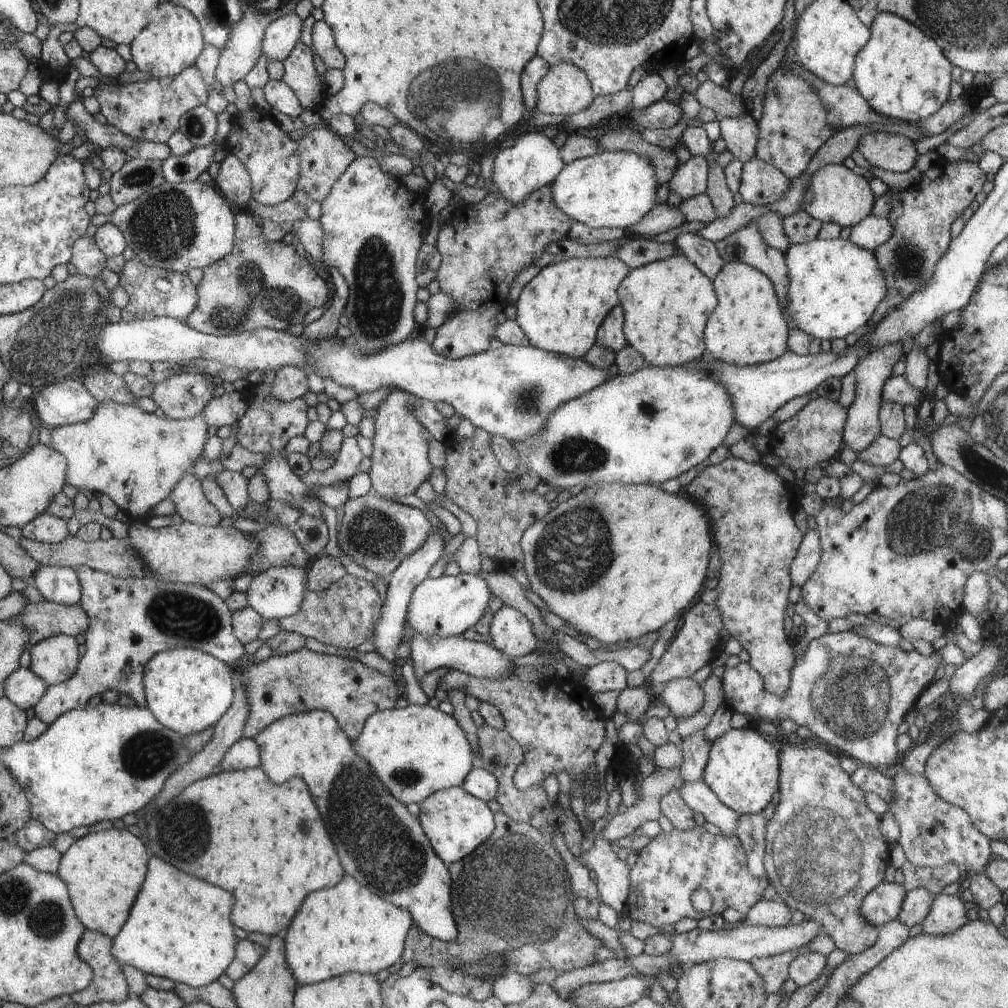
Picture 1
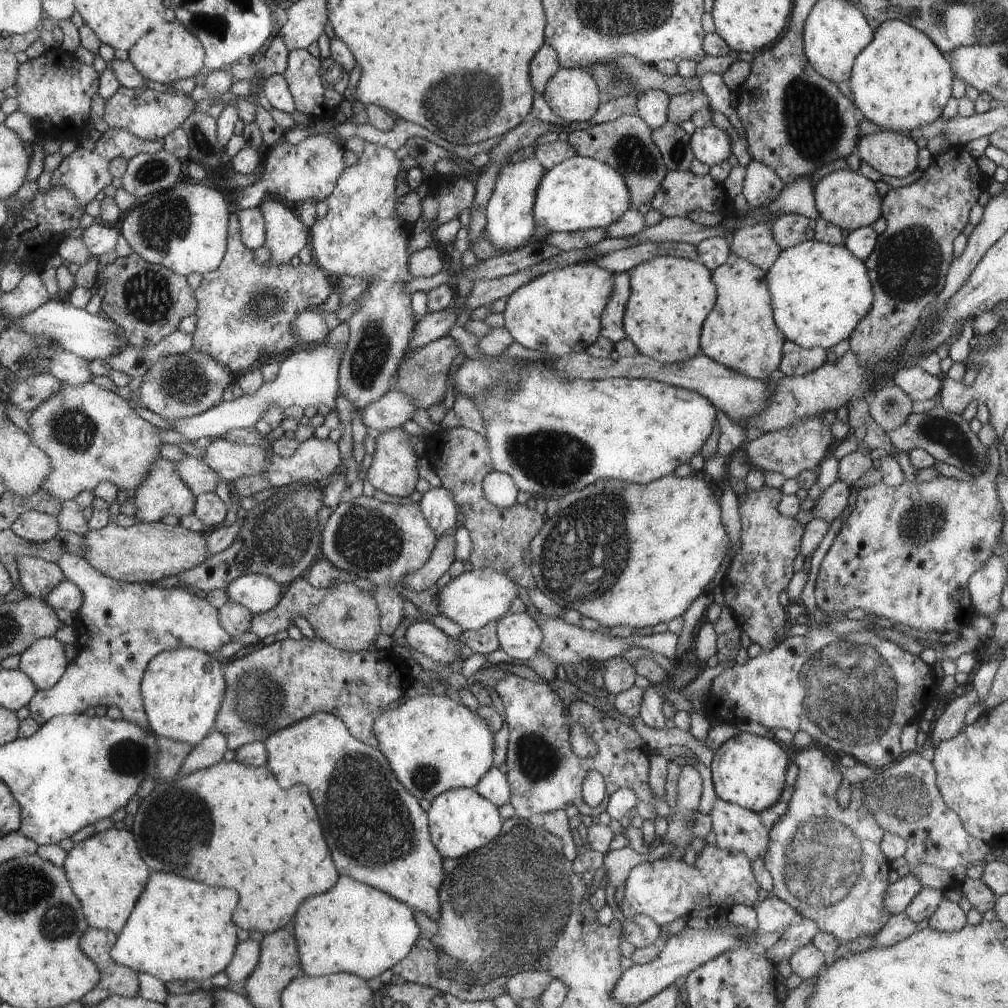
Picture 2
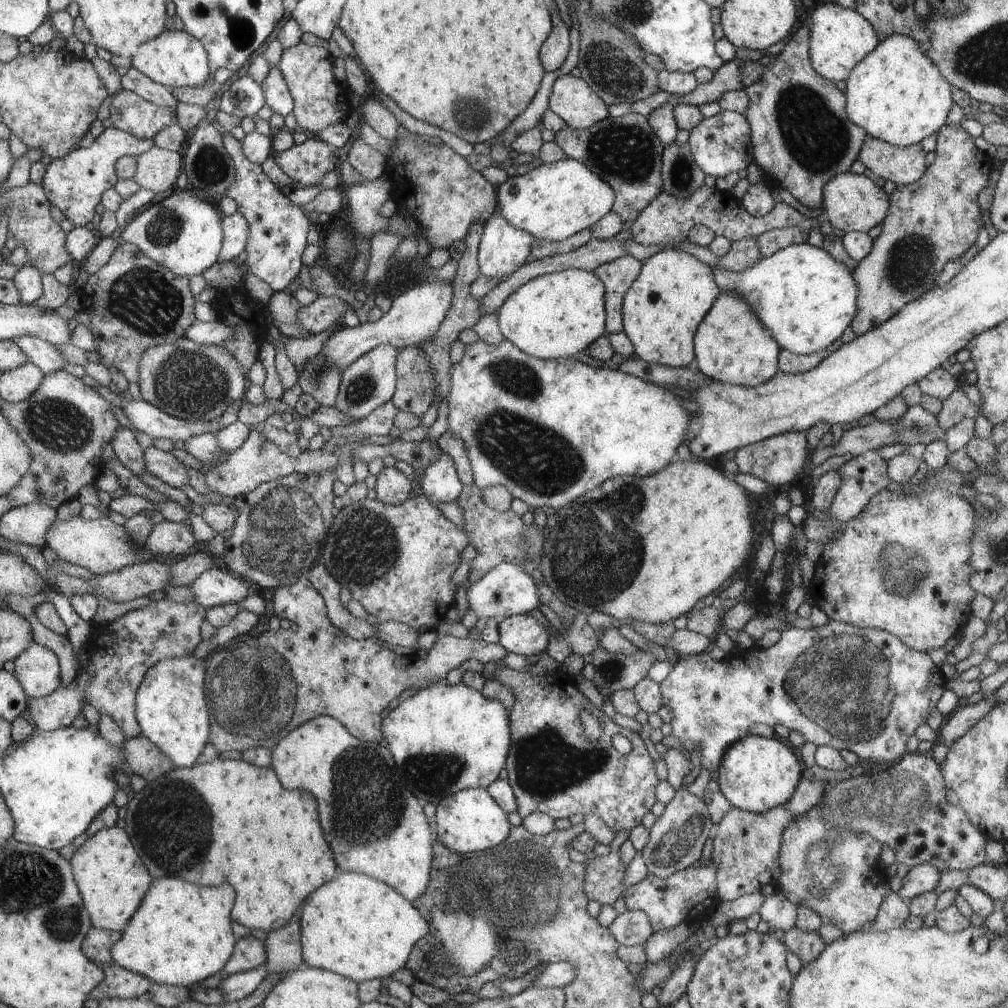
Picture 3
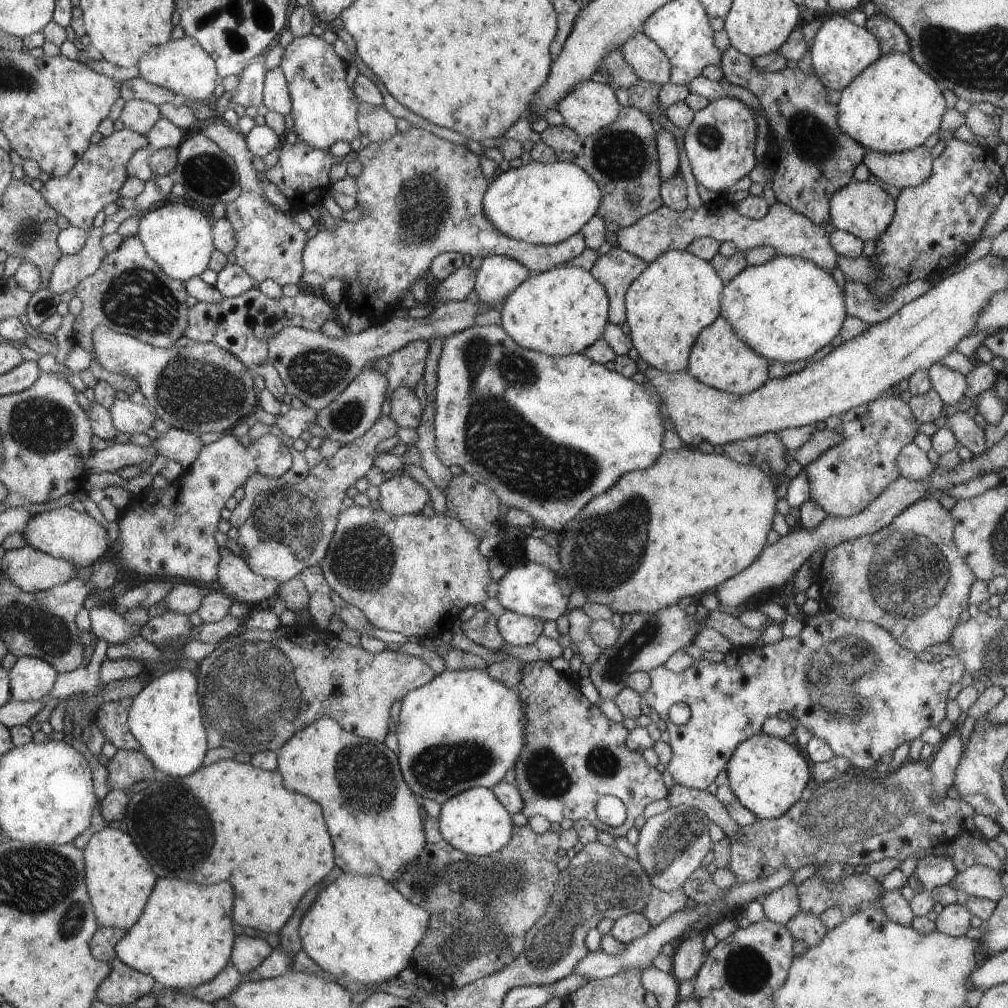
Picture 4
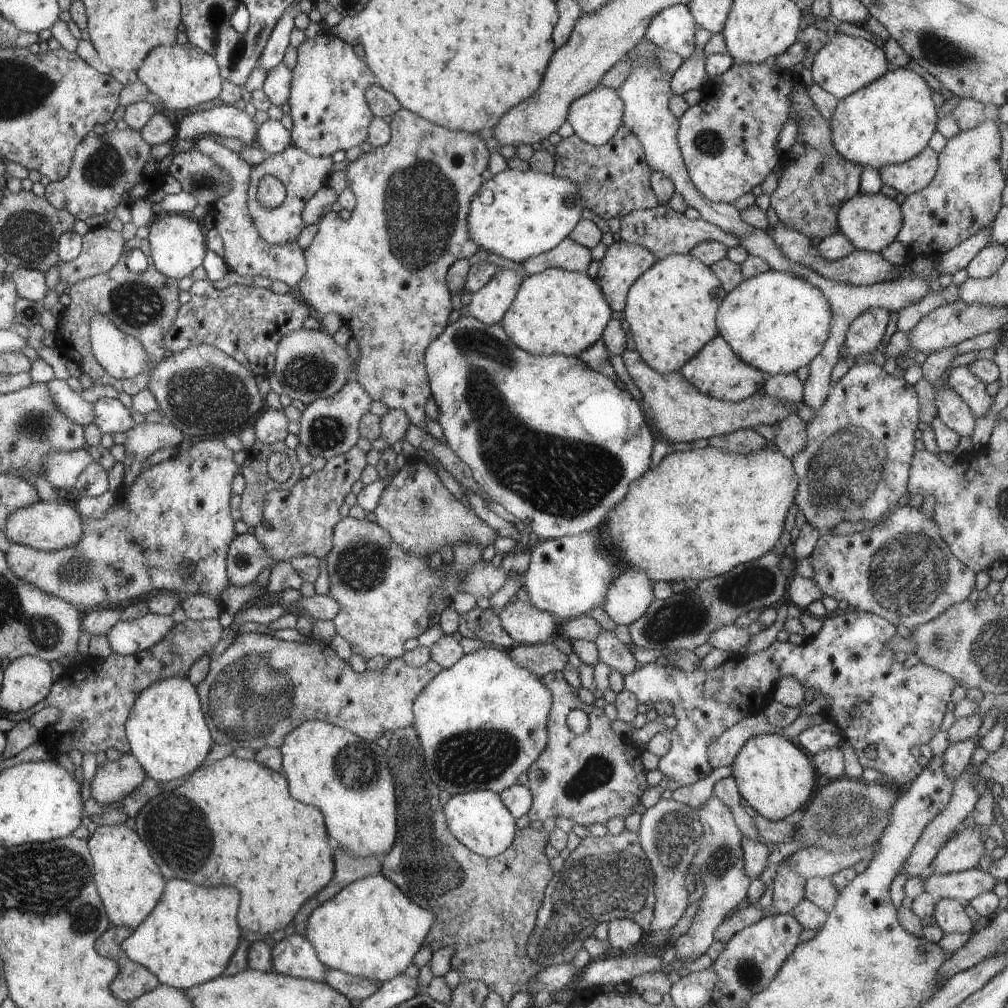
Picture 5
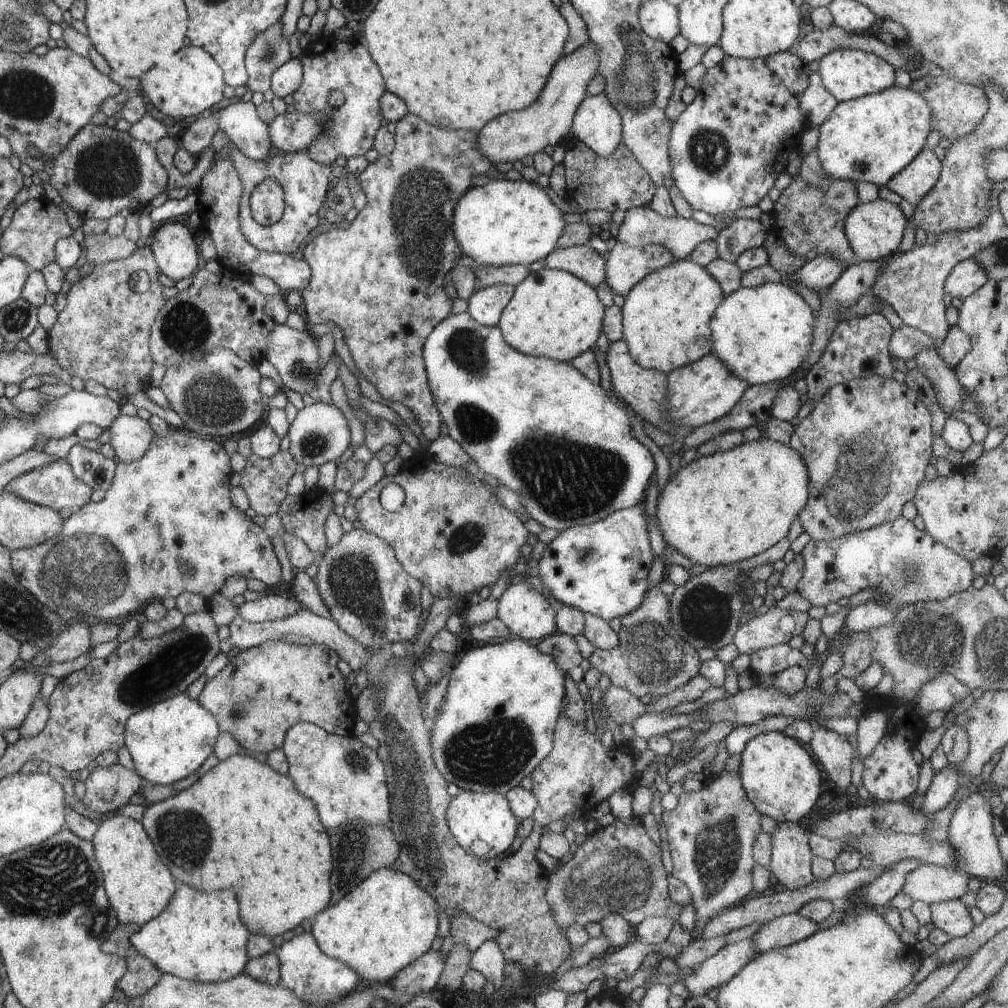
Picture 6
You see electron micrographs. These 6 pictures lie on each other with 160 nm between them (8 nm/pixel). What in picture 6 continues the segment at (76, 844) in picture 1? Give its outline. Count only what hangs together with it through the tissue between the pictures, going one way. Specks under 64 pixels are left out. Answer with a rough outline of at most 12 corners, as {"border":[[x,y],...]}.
{"border":[[121,814],[91,842],[119,924],[162,915],[176,882],[143,824]]}

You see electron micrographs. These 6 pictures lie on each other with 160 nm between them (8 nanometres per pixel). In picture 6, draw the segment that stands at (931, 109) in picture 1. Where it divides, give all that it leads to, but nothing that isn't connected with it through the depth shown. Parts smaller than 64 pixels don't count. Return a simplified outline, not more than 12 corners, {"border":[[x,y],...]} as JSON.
{"border":[[902,86],[840,102],[816,154],[832,180],[890,183],[932,110]]}

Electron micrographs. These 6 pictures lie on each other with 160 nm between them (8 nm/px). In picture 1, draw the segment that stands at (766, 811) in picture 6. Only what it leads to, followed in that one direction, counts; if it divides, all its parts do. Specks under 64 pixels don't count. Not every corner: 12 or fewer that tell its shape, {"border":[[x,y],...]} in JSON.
{"border":[[757,728],[711,742],[703,781],[738,814],[778,790],[778,750]]}

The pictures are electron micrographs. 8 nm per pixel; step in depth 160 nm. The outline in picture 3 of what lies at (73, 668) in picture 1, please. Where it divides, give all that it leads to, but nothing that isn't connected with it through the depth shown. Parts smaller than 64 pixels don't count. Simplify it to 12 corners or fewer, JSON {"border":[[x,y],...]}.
{"border":[[33,643],[14,661],[30,702],[60,686],[56,654]]}

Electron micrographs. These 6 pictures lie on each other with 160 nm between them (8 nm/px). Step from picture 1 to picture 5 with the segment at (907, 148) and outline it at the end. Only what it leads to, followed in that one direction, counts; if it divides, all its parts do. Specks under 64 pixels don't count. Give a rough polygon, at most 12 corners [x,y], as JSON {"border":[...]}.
{"border":[[928,146],[879,168],[883,184],[911,195],[930,184],[939,154]]}

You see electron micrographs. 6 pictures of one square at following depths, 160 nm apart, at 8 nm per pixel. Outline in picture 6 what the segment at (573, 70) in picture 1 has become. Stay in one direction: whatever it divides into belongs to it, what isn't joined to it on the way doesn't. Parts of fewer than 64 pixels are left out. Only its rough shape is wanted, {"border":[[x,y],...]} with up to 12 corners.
{"border":[[605,94],[587,96],[571,134],[599,156],[623,142],[622,114]]}

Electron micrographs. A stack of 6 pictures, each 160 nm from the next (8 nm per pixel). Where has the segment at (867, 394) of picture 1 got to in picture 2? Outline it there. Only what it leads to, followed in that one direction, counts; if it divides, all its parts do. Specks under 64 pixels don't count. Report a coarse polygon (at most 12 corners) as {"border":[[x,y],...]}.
{"border":[[962,146],[884,196],[876,308],[848,338],[894,360],[943,290],[988,178]]}

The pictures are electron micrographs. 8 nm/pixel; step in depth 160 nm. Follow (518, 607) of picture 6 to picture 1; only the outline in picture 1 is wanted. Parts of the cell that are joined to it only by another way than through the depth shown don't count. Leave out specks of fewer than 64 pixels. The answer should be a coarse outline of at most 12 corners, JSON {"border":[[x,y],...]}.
{"border":[[503,605],[489,620],[491,644],[516,660],[536,650],[532,623]]}

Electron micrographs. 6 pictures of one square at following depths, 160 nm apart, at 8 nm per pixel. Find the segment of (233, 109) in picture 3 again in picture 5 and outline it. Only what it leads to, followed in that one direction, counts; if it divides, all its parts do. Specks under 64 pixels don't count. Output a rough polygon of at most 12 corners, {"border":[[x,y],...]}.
{"border":[[296,6],[276,23],[259,64],[272,70],[283,62],[295,27]]}

